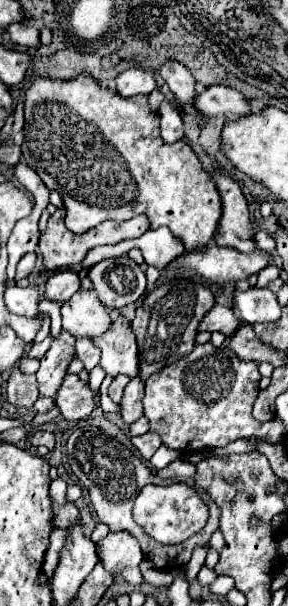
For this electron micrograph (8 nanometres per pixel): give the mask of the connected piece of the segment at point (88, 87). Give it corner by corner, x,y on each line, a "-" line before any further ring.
79,74
77,78
71,80
61,80
61,78
43,78
43,76
35,76
31,86
25,92
25,126
23,126
23,160
37,172
37,176
45,182
45,186
49,190
59,192
59,196
63,198
63,204
67,208
67,228
71,232
87,232
89,228
95,228
97,224
105,222
105,220
129,220
133,218
137,212
143,212
149,222
151,228
159,228
159,226
167,226
175,236
179,236
185,244
185,248
191,250
199,250
205,248
207,242
215,236
215,228
219,224
221,218
221,198
219,192
215,188
215,182
211,180
211,176
203,170
197,154
191,150
191,146
185,140
179,140
175,144
167,144
161,140
159,136
159,116
149,108
149,102
145,96
131,96
131,98
123,98
117,92
109,90
109,88
101,88
99,82
95,78
91,78
89,74

